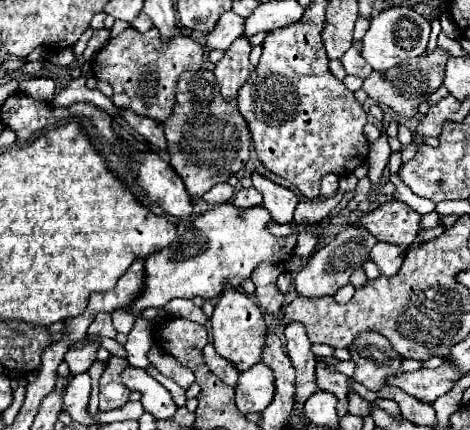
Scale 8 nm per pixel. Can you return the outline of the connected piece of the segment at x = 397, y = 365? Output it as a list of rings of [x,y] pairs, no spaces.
[[[361,332],[349,346],[349,352],[351,360],[355,362],[355,374],[353,374],[355,382],[363,384],[369,390],[385,388],[385,378],[401,372],[401,356],[393,350],[389,340],[385,340],[379,332]]]

